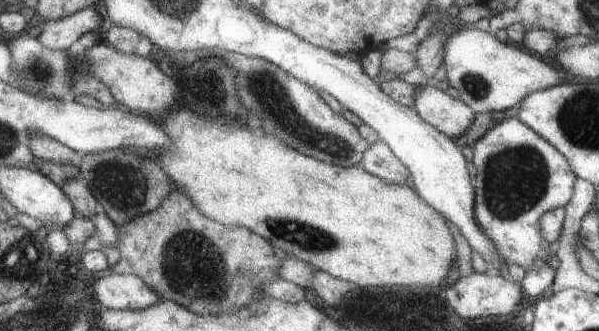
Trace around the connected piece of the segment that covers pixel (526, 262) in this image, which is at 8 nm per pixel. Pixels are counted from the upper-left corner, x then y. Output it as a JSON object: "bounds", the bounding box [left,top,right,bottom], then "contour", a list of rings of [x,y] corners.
{"bounds":[471,117,577,271],"contour":[[[516,117],[499,122],[471,147],[473,149],[471,160],[476,170],[474,182],[476,219],[480,223],[481,230],[484,230],[496,245],[496,253],[507,266],[517,264],[527,271],[549,265],[549,256],[556,255],[556,252],[554,245],[547,242],[541,234],[541,217],[547,211],[564,207],[573,196],[573,186],[577,177],[573,174],[566,158],[552,144]]]}

